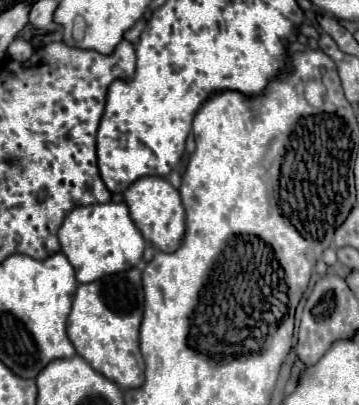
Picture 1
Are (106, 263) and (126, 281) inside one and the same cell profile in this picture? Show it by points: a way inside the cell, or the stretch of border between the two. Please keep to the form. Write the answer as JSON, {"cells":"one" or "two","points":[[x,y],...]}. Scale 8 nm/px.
{"cells":"two","points":[[78,283],[94,282],[102,277],[126,272],[131,268],[141,266]]}

